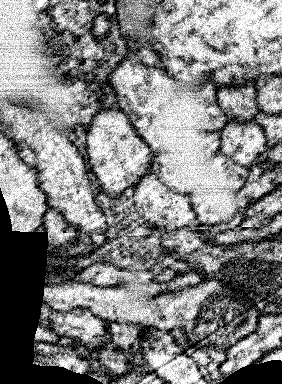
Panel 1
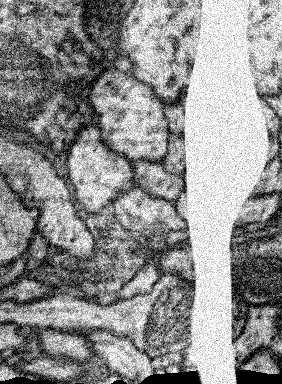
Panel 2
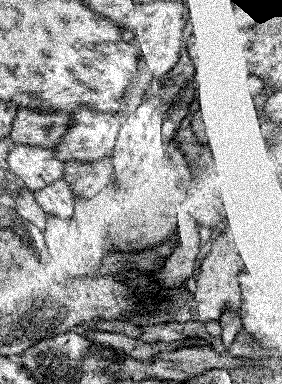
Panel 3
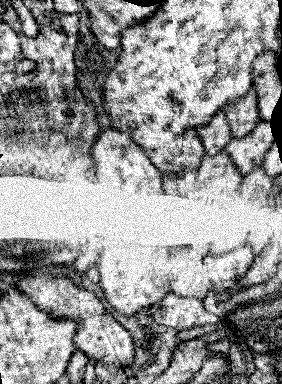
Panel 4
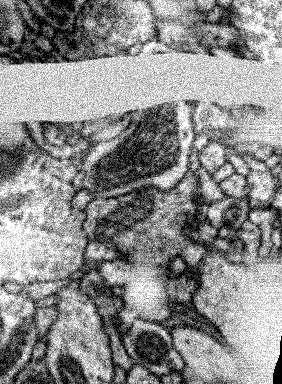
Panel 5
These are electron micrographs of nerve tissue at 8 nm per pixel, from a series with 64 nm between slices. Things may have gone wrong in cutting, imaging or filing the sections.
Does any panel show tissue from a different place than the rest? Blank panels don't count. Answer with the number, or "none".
5

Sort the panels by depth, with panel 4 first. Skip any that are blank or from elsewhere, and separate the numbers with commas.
4, 2, 1, 3

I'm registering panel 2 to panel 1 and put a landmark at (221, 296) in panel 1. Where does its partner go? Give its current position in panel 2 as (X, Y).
(169, 294)

